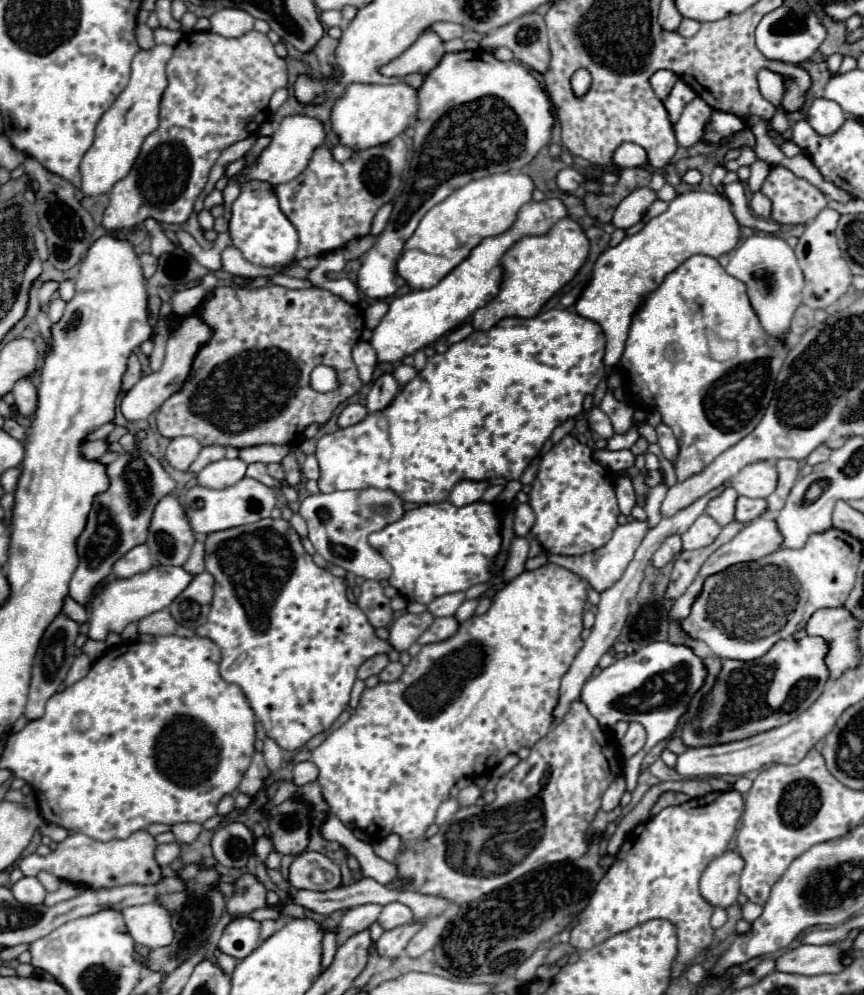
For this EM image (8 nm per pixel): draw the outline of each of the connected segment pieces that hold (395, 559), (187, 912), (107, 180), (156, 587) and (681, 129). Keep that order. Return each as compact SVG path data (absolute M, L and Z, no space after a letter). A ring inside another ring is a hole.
M446 500L446 502L426 504L410 512L404 512L400 520L388 524L380 532L372 532L368 536L368 542L378 554L382 554L390 562L392 576L388 578L388 582L406 600L430 604L438 596L452 594L452 592L464 592L466 588L488 582L492 578L492 564L496 556L500 554L500 546L502 546L500 530L502 530L502 514L500 514L498 504L472 502L472 504L458 508Z
M190 864L182 872L178 872L178 876L182 876L188 882L188 888L184 892L166 894L166 896L158 898L158 902L172 912L172 918L174 918L172 926L176 930L176 936L174 936L172 946L156 948L156 950L150 952L150 956L148 956L150 966L148 968L152 972L172 972L174 968L178 968L192 952L198 950L198 946L202 946L210 938L216 922L220 920L220 916L226 910L224 908L226 906L224 894L220 894L218 890L214 890L214 884L220 878L214 870L202 870L198 864Z
M160 44L150 50L140 50L134 56L132 76L130 76L128 86L100 118L96 126L96 138L82 158L80 190L84 192L84 196L106 194L118 180L122 180L130 172L144 138L158 128L158 104L168 84L164 68L172 56L172 50L174 50L172 46Z
M154 566L144 574L136 574L126 580L112 580L106 584L96 598L90 600L86 606L90 612L90 640L106 640L110 632L122 632L126 624L138 622L140 618L164 610L170 606L170 602L190 584L194 576L186 572L184 568L166 568L166 566Z
M694 98L682 112L680 120L674 124L676 140L684 148L692 148L696 142L702 140L702 130L708 122L708 118L698 118L700 116L700 106L708 106L702 98Z

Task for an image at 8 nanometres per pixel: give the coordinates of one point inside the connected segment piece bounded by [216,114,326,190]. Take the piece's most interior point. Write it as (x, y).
(296, 138)

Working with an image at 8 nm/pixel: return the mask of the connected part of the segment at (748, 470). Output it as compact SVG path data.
M760 460L746 464L732 480L730 486L748 498L768 498L778 484L778 472L774 462Z

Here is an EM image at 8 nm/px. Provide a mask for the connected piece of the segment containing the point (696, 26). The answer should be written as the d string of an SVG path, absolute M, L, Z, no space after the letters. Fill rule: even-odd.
M682 20L680 22L680 28L678 28L678 34L680 36L694 36L696 32L700 30L700 22L696 22L696 20Z

